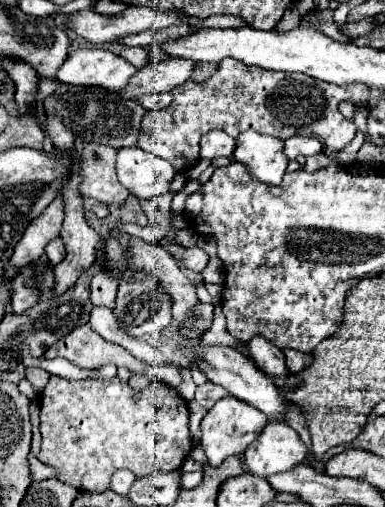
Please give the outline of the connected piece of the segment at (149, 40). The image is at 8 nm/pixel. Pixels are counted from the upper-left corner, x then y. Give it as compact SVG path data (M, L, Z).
M139 33L139 35L129 35L127 39L121 39L119 43L123 45L129 45L129 47L147 47L147 45L153 45L153 35L155 33Z

